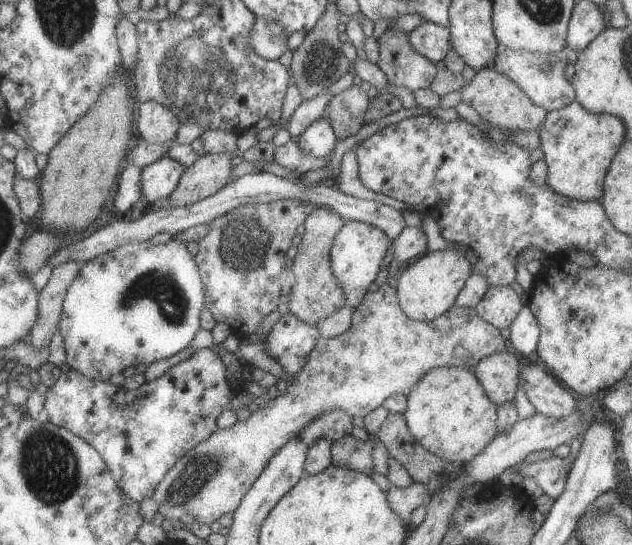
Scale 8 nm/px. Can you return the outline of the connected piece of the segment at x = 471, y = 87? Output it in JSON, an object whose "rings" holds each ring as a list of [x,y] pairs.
{"rings":[[[490,67],[476,70],[473,80],[466,82],[460,92],[462,102],[474,107],[492,127],[503,131],[537,131],[547,115],[547,110],[533,103],[513,80]]]}

